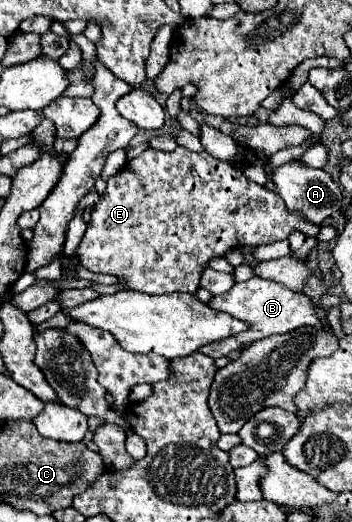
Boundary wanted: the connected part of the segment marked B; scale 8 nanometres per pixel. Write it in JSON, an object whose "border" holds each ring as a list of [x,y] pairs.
{"border":[[[253,277],[253,279],[243,281],[243,283],[235,283],[233,289],[229,289],[229,293],[213,297],[207,305],[211,309],[225,311],[231,317],[235,317],[239,321],[245,321],[249,325],[249,329],[243,331],[243,333],[231,335],[227,339],[221,339],[221,341],[215,341],[215,343],[209,343],[209,345],[203,345],[199,349],[203,355],[209,355],[213,359],[225,357],[231,351],[241,349],[243,345],[249,345],[249,343],[253,343],[257,339],[271,337],[271,335],[283,335],[283,333],[289,333],[289,331],[293,331],[297,327],[303,327],[303,325],[321,327],[321,321],[319,321],[319,317],[315,315],[315,309],[313,309],[313,301],[307,295],[295,293],[289,287],[281,285],[281,283],[259,279],[259,277]]]}

